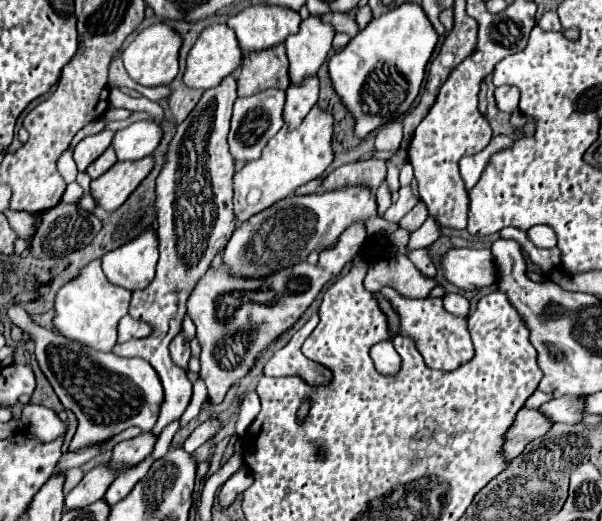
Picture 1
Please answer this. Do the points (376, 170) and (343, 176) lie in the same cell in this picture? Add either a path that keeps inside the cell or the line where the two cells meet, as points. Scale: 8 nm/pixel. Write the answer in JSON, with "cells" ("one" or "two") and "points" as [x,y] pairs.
{"cells":"one","points":[[359,167]]}

